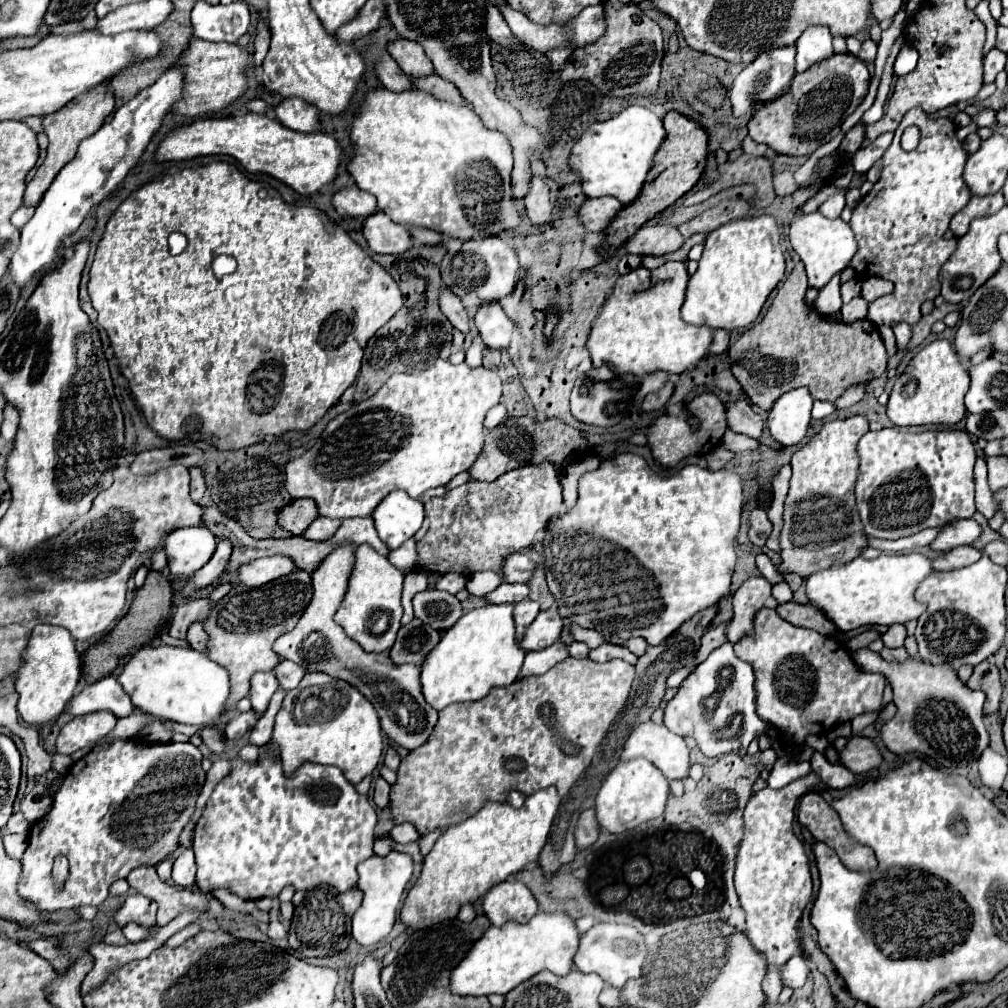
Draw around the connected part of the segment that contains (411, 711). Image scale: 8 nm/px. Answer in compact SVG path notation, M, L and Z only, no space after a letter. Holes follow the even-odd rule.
M343 541L337 545L323 561L321 565L311 573L313 575L313 599L309 607L305 609L303 617L295 625L293 631L281 635L273 649L281 659L291 659L299 665L303 665L307 671L325 671L331 677L339 677L351 685L355 685L371 703L375 705L379 717L381 717L381 729L383 733L397 745L405 747L407 751L413 751L423 745L423 741L429 739L435 723L437 723L437 711L425 701L421 691L421 667L417 665L395 665L389 655L379 653L367 653L361 649L359 643L349 639L345 631L333 621L335 611L341 607L343 597L347 593L349 577L355 565L355 549L357 545L351 541ZM311 633L317 635L317 639L323 639L323 653L319 657L311 659L311 649L315 641L311 639Z

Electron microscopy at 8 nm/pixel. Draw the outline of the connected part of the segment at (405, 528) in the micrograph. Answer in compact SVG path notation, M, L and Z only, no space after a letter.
M395 491L379 503L373 519L381 541L393 551L421 529L425 509L419 499L413 499L403 491Z

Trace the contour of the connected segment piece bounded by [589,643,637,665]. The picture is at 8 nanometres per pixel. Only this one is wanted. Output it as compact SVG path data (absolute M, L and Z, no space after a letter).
M605 643L605 645L597 647L597 649L591 649L589 657L595 659L595 661L599 661L599 663L609 661L609 659L617 659L617 657L619 659L625 659L631 665L637 663L637 655L633 655L627 647L617 647L617 645L611 645L611 643Z

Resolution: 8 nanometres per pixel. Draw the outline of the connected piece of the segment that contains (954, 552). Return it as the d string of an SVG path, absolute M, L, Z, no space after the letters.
M955 547L947 553L943 553L943 557L935 559L935 571L953 571L953 569L967 567L967 565L979 561L981 555L983 553L975 547Z

